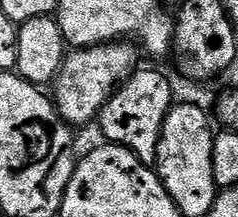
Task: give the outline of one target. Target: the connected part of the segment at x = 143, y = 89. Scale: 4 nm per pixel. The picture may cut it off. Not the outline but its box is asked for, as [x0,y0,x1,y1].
[99,69,174,165]

